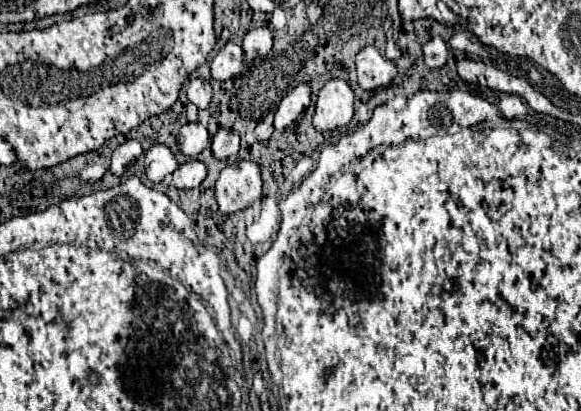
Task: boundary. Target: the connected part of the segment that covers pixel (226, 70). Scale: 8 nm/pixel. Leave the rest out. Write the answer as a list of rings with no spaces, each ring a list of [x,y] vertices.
[[[227,42],[211,62],[211,76],[215,80],[229,80],[243,68],[243,50],[239,44]]]

